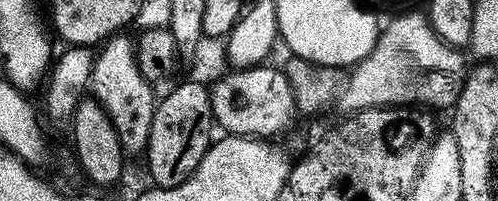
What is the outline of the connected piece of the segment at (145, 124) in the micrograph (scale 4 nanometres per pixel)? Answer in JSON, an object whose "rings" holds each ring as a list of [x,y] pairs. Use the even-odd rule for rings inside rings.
{"rings":[[[112,36],[98,47],[91,63],[89,90],[94,100],[102,106],[107,114],[123,150],[128,155],[142,155],[147,149],[147,141],[151,135],[157,94],[151,91],[154,90],[152,83],[147,82],[139,74],[136,47],[133,45],[132,39],[123,37],[127,36]]]}

